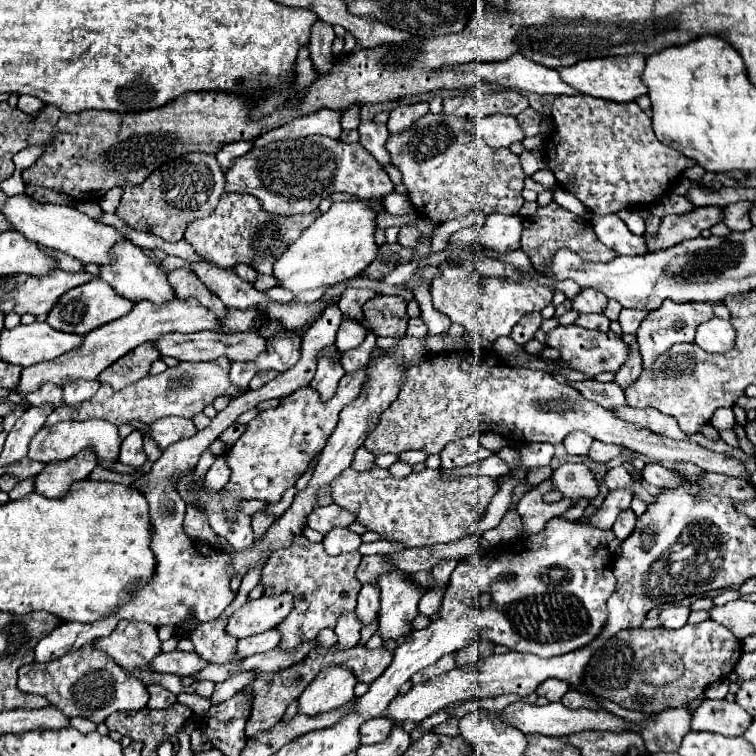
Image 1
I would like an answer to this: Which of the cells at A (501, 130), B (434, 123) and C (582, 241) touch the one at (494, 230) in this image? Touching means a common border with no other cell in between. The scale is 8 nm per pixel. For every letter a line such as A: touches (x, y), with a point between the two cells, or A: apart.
A: apart
B: touches (501, 213)
C: touches (521, 233)

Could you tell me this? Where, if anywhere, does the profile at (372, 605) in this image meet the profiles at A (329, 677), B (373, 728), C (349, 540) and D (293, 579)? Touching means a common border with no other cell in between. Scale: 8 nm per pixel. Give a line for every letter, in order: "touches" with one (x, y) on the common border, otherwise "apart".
A: apart
B: apart
C: apart
D: touches (357, 597)

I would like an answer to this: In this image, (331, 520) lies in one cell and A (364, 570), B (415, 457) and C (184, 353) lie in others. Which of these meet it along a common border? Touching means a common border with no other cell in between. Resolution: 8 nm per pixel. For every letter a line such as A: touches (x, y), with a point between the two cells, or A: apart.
A: apart
B: apart
C: apart

